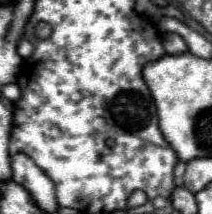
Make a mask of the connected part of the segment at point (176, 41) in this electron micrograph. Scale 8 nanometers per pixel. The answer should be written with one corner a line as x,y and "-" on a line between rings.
169,33
169,35
165,35
165,37
163,37
163,47
165,47
165,51
167,51
167,53
171,53
171,55
189,51
189,49
187,49
187,45
185,45
185,41
183,41
179,35
175,35
175,33

